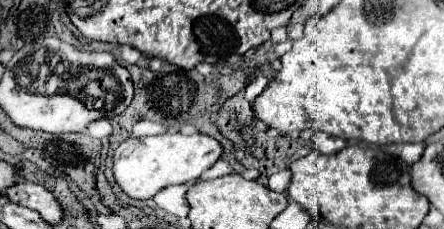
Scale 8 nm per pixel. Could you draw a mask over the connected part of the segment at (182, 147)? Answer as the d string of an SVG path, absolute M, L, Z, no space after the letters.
M159 134L147 138L127 138L119 144L113 158L115 180L125 194L137 200L153 198L161 188L171 184L187 184L209 170L223 154L223 146L207 134Z

